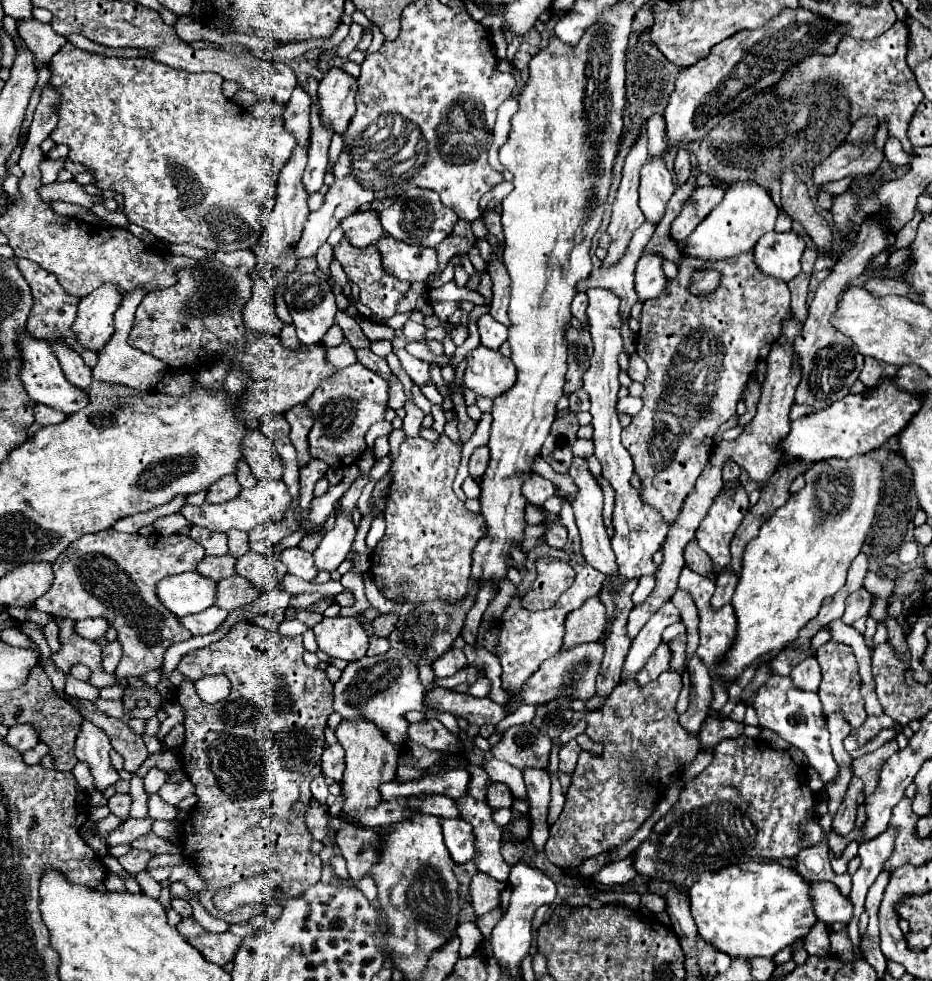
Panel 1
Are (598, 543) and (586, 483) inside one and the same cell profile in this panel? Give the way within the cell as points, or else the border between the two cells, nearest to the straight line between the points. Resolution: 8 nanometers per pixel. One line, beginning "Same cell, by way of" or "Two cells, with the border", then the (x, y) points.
Same cell, by way of (593, 543), (592, 524)

